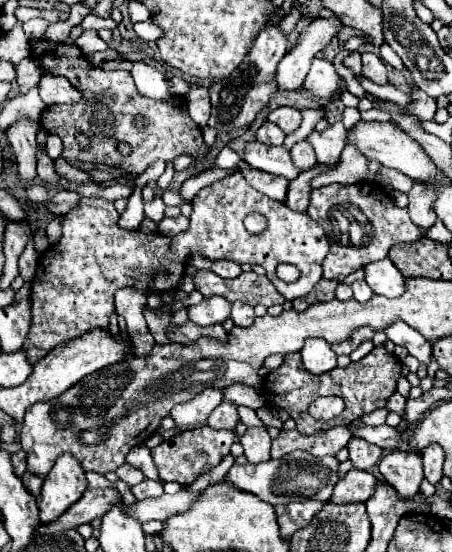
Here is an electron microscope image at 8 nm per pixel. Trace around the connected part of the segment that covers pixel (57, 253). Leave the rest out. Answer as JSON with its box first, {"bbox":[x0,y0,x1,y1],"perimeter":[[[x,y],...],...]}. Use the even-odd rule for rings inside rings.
{"bbox":[24,173,328,363],"perimeter":[[[234,173],[222,181],[216,181],[210,187],[204,187],[194,199],[192,199],[192,217],[190,217],[190,227],[186,233],[174,235],[174,237],[166,237],[162,233],[154,233],[154,235],[146,235],[142,231],[124,231],[118,227],[118,211],[114,209],[112,201],[106,199],[98,199],[98,197],[82,197],[78,201],[78,205],[74,209],[70,209],[66,215],[62,215],[62,237],[56,245],[48,247],[38,261],[44,261],[44,267],[38,267],[36,279],[32,283],[32,325],[30,325],[30,333],[26,337],[24,349],[28,353],[30,363],[36,363],[38,357],[44,357],[50,349],[54,349],[60,343],[66,343],[70,339],[76,339],[78,335],[84,335],[86,331],[94,329],[94,327],[108,327],[108,317],[114,311],[114,293],[122,287],[136,287],[144,293],[152,293],[152,291],[170,291],[176,289],[184,269],[190,261],[192,253],[202,253],[204,257],[216,261],[216,259],[232,259],[238,265],[242,263],[250,263],[250,265],[262,265],[268,279],[274,283],[274,287],[288,299],[296,299],[296,297],[304,297],[306,293],[310,293],[310,289],[322,279],[322,261],[328,253],[328,239],[324,229],[308,217],[308,213],[298,213],[292,211],[290,207],[262,195],[260,191],[256,191],[252,185],[248,185],[248,181],[244,179],[242,173]],[[250,213],[260,213],[268,219],[268,225],[262,233],[258,235],[250,235],[244,227],[244,217]],[[280,263],[292,263],[302,271],[302,277],[294,283],[284,283],[276,277],[276,267]]]}

